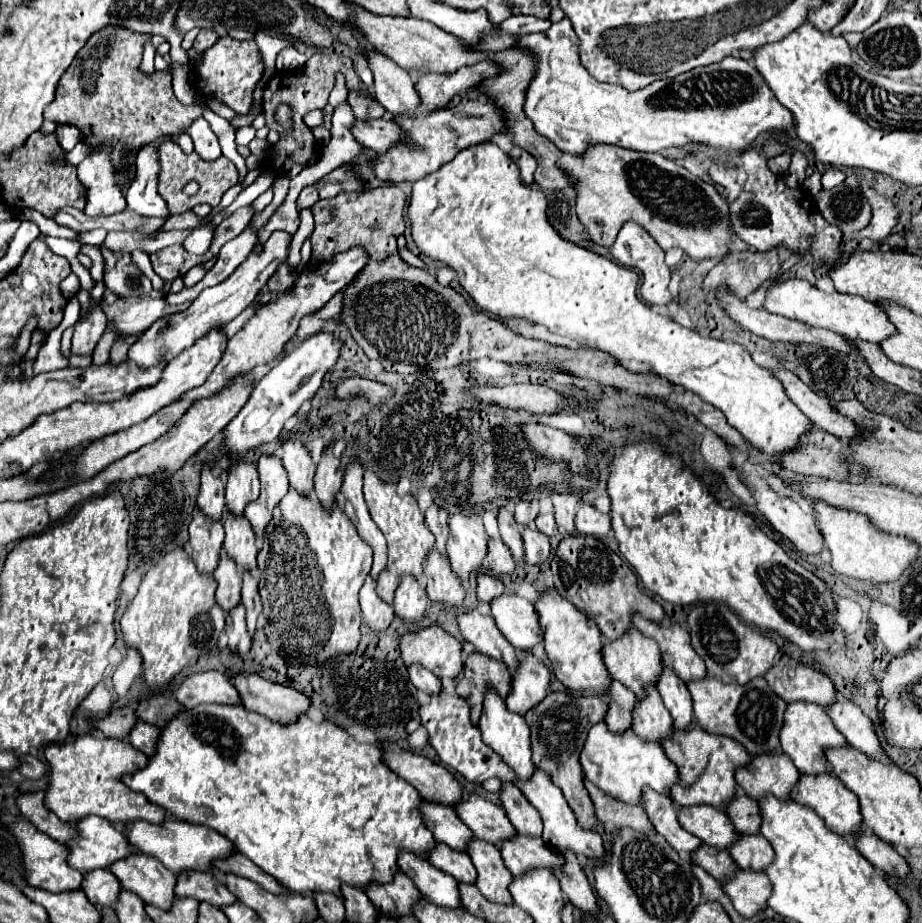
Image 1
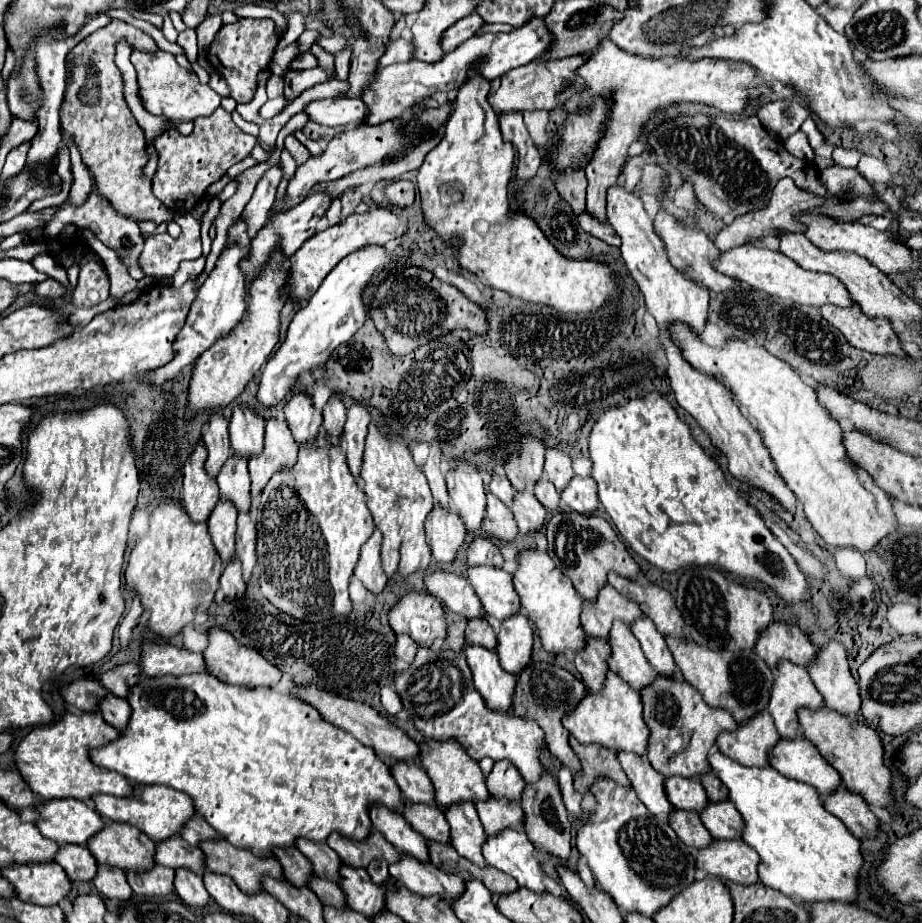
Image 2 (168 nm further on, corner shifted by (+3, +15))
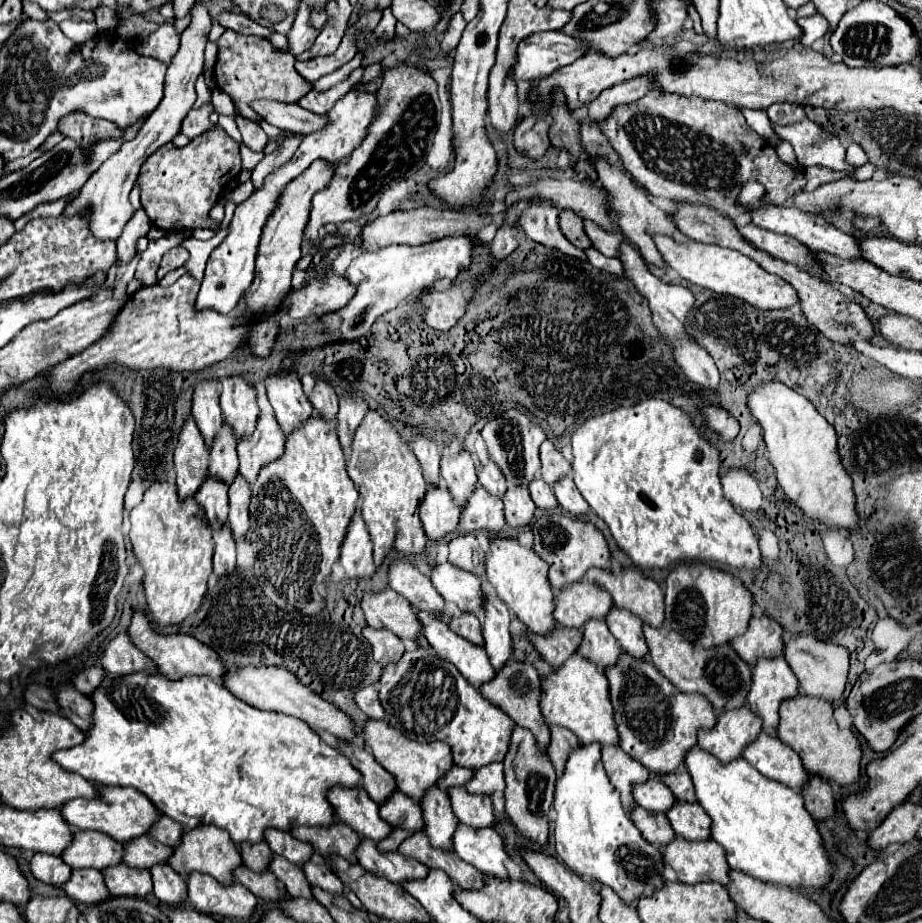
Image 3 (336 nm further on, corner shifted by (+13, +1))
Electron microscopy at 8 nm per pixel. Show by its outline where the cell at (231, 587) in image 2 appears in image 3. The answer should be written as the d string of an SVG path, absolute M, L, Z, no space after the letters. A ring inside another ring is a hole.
M227 526L215 528L213 540L215 540L213 576L221 578L235 570L235 540L231 538L231 530L227 530Z

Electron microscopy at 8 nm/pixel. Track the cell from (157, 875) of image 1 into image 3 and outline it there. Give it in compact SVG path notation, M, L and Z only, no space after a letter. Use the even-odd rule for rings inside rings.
M77 832L75 842L63 852L65 862L73 868L95 868L105 870L109 866L117 866L123 862L125 846L107 838L107 834L99 832Z

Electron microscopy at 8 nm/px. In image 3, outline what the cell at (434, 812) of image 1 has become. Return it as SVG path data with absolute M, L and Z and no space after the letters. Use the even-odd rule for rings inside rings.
M339 742L339 748L343 754L349 754L353 766L361 772L363 776L363 786L365 792L377 802L383 804L387 802L395 792L397 792L397 784L395 778L373 758L373 754L369 750L365 750L361 744L351 742Z

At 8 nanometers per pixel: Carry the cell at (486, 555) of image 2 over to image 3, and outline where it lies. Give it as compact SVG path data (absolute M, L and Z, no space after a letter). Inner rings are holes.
M473 534L457 536L449 542L449 562L471 574L485 574L485 552Z

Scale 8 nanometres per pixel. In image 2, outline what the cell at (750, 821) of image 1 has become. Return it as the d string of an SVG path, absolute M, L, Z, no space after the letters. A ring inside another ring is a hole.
M709 772L709 774L701 774L699 780L701 780L701 784L703 784L705 792L707 792L707 798L709 798L711 802L727 800L727 788L723 788L721 780L717 780L715 774L711 774L711 772Z

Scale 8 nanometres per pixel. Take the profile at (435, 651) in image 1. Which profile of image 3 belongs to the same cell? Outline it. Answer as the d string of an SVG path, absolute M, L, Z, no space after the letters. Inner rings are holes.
M385 588L383 592L371 596L365 594L361 608L371 628L391 630L401 640L419 642L423 626L417 618L417 612L413 610L411 602L407 602L407 598L403 598L395 590Z

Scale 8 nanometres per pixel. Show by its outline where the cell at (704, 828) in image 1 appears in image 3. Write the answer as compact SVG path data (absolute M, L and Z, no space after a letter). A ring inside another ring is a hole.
M649 776L649 780L645 784L635 786L633 796L641 808L651 810L651 812L661 812L661 814L671 810L671 806L675 806L675 802L677 802L671 788L667 784L663 784L657 776Z

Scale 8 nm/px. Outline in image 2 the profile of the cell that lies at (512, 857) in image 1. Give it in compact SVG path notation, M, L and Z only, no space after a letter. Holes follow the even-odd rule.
M491 796L487 802L475 804L475 808L487 834L497 834L505 828L511 828L513 824L523 824L523 810L519 802Z

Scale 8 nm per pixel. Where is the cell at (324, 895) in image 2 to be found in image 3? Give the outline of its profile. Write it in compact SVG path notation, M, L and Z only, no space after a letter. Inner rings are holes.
M275 856L269 870L285 884L287 892L293 896L293 898L313 898L311 894L311 884L307 882L303 870L299 870L295 864L287 862L285 858L279 858Z

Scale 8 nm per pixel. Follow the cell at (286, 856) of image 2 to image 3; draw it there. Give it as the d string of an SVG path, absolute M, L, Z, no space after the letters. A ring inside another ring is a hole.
M245 842L241 846L241 854L243 854L243 860L245 860L247 868L251 868L255 872L269 870L269 862L273 858L273 852L271 852L271 848L265 842L259 842L255 846L251 846L251 844Z

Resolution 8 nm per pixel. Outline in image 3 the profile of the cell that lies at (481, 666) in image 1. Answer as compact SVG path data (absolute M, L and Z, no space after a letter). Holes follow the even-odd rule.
M463 614L459 618L453 618L449 622L449 628L457 636L469 640L471 644L483 646L483 628L481 628L481 622L479 622L479 618L475 614Z

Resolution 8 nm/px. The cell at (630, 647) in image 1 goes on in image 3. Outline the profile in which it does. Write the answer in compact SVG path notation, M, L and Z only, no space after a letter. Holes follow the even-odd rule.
M575 582L567 590L557 592L555 620L561 628L583 628L589 620L605 620L613 608L611 596L591 582Z

